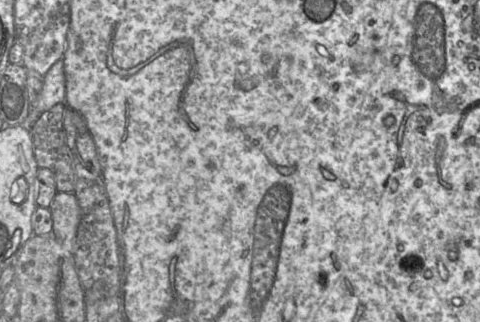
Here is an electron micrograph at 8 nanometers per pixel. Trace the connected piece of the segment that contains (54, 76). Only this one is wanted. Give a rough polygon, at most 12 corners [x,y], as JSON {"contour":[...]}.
{"contour":[[63,60],[43,76],[38,99],[30,105],[29,131],[39,116],[65,104]]}

